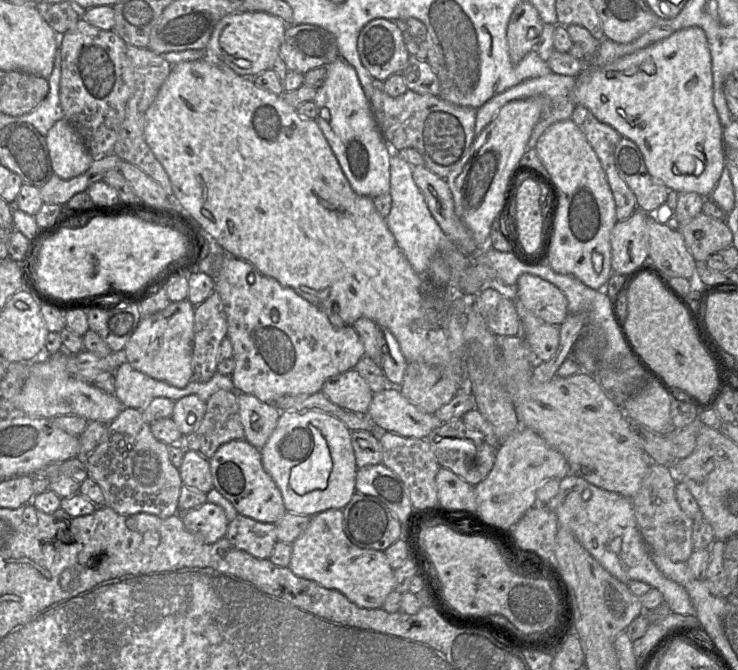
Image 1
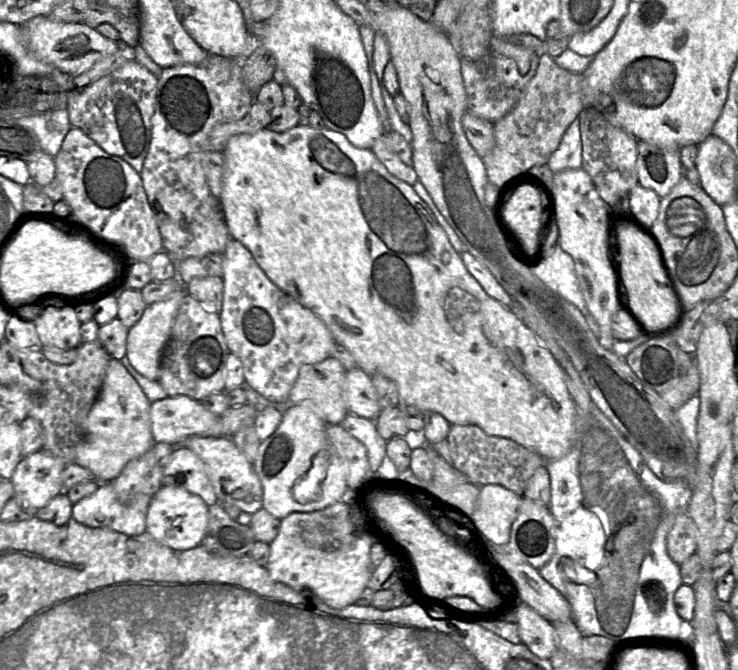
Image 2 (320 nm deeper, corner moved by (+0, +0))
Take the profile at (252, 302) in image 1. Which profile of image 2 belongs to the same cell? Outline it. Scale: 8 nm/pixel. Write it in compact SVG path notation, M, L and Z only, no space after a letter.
M231 239L222 254L224 292L219 317L228 349L240 358L246 384L271 402L290 404L290 391L301 367L331 357L335 341L320 318L279 289L268 278L242 243Z

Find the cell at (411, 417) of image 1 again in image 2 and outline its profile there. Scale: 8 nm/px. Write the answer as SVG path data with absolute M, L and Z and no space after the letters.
M359 367L347 370L344 397L348 412L359 417L375 421L382 410L371 376Z

